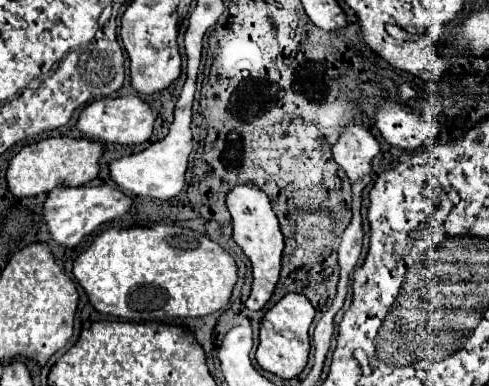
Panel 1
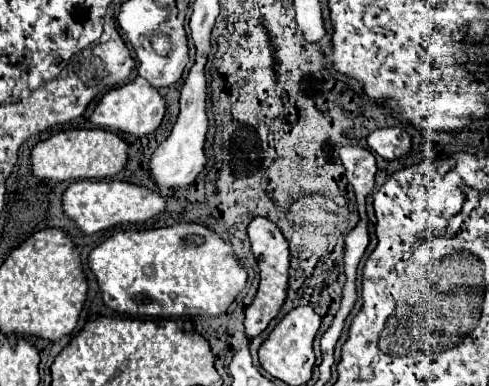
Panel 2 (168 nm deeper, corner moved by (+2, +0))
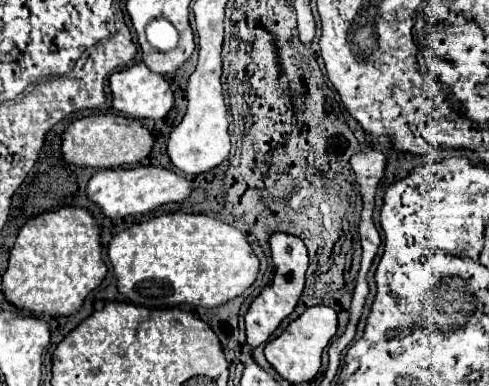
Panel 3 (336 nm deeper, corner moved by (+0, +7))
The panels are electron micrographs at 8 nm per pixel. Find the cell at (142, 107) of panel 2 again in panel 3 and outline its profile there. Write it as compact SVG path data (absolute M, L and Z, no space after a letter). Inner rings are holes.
M143 63L131 65L109 77L109 89L113 99L113 109L129 119L163 119L173 107L173 91L163 75L149 71Z

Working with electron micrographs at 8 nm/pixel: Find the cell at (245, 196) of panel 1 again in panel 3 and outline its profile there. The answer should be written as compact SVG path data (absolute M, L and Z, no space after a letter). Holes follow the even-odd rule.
M271 233L269 235L269 247L271 247L271 259L275 265L273 281L255 297L251 303L247 315L245 315L245 327L247 327L247 343L251 347L261 345L271 337L271 333L279 327L279 323L295 309L303 285L305 285L305 269L309 265L307 259L307 247L305 243L289 233Z

